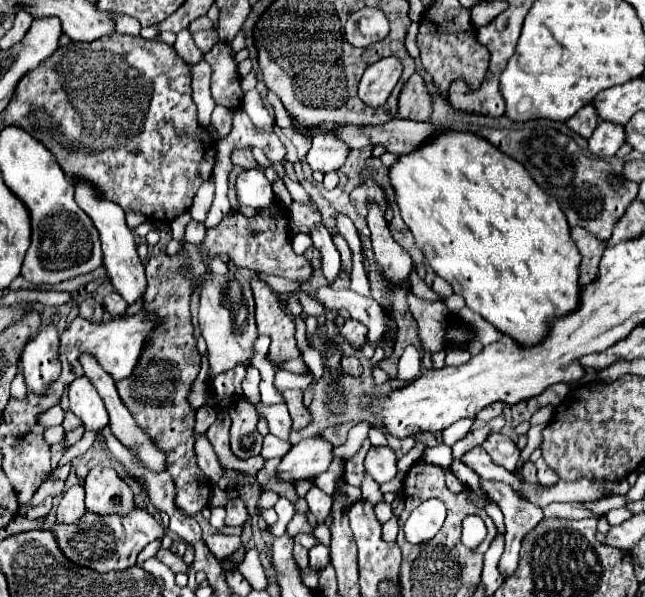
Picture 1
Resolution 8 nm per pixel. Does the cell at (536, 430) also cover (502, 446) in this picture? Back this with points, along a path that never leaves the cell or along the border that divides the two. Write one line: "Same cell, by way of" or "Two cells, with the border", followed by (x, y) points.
Two cells, with the border (516, 472), (517, 466), (519, 465), (518, 461), (521, 457), (521, 450)

